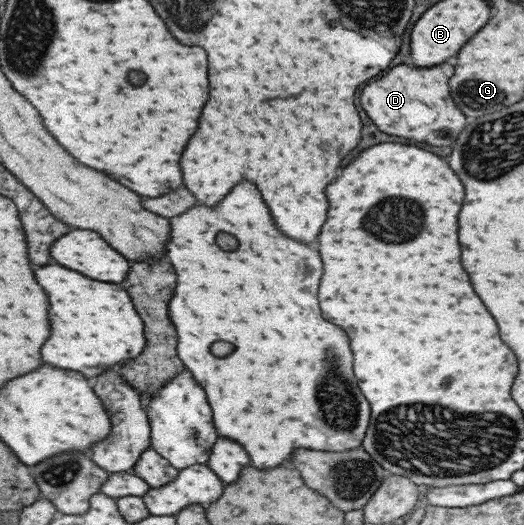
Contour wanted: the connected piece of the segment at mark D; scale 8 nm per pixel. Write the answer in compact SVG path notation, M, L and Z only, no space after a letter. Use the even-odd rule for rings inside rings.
M401 64L389 70L381 80L363 88L359 100L381 132L431 146L451 146L467 124L465 114L451 100L449 78L453 72L451 64L439 64L435 68L411 68Z

